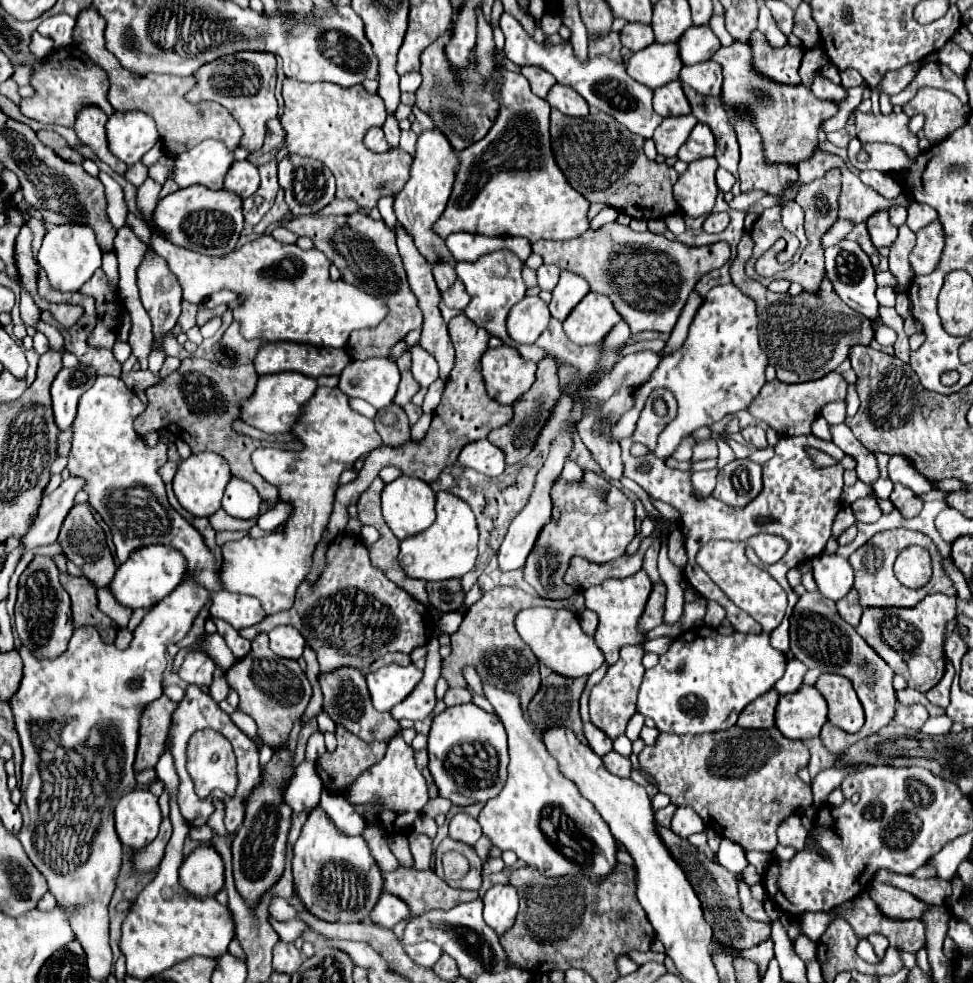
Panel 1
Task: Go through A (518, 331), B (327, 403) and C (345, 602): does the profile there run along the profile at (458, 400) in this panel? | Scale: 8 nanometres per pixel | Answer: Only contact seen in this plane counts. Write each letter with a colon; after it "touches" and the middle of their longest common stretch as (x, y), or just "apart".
A: apart
B: touches (312, 560)
C: touches (326, 562)

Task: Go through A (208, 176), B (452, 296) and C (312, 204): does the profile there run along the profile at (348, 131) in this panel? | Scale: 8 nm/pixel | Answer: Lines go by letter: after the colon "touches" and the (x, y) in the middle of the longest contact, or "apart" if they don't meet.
A: apart
B: apart
C: touches (323, 164)

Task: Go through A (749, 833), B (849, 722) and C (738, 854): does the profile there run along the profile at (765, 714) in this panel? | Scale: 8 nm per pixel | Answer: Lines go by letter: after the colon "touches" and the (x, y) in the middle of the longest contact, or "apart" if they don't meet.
A: touches (754, 728)
B: apart
C: apart

